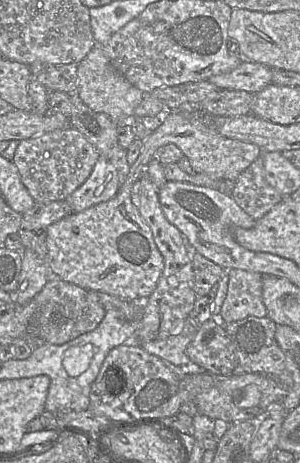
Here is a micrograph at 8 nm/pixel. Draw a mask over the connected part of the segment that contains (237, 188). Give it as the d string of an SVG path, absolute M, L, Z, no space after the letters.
M264 152L233 182L230 196L254 221L284 199L264 177Z

